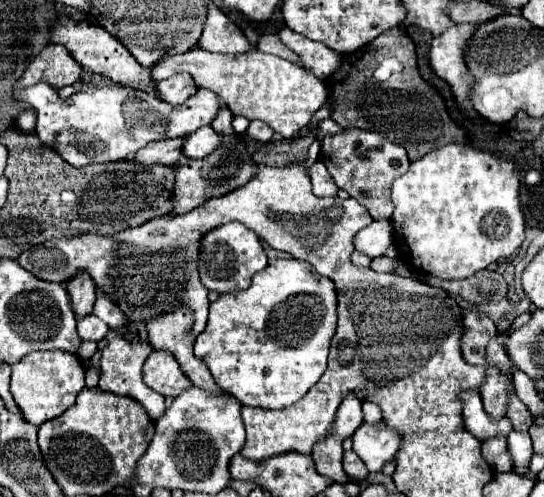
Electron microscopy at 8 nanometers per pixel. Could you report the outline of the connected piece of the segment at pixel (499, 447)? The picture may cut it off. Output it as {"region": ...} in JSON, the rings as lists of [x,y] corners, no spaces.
{"region":[[[504,437],[484,441],[482,443],[482,455],[486,457],[488,465],[492,465],[496,471],[510,471],[510,455],[506,451]]]}

